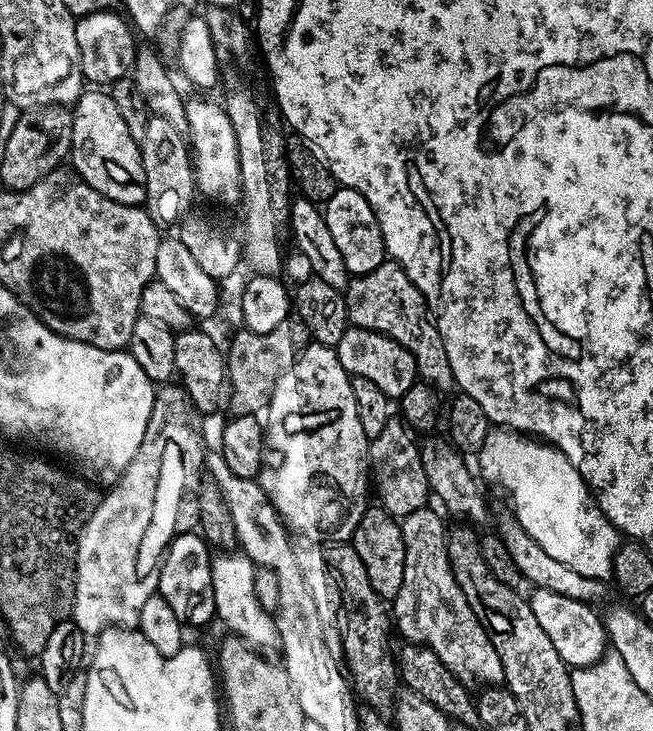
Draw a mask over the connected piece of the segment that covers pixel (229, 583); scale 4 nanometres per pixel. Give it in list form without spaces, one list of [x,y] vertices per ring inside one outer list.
[[[224,550],[212,557],[212,593],[216,607],[215,619],[221,620],[233,636],[242,638],[260,656],[276,658],[281,655],[280,635],[273,613],[262,610],[254,595],[256,565],[239,550]]]

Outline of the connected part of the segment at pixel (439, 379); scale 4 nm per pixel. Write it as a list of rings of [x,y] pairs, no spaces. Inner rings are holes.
[[[385,262],[365,276],[352,276],[348,287],[343,289],[343,294],[348,307],[349,325],[376,331],[400,343],[413,355],[417,377],[423,383],[432,385],[441,393],[453,391],[454,381],[442,334],[438,334],[430,309],[418,286],[414,286],[414,282],[399,264]]]

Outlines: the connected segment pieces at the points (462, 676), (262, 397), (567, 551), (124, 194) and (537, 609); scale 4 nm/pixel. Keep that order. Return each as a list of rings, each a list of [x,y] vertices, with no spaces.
[[[425,506],[403,517],[400,529],[406,546],[406,562],[402,590],[398,590],[396,599],[390,604],[395,631],[397,628],[405,641],[434,650],[434,654],[438,654],[444,665],[464,684],[499,685],[504,679],[504,671],[498,650],[494,650],[488,632],[470,610],[470,602],[462,598],[458,582],[454,582],[448,550],[442,539],[446,532],[443,518],[432,506]]]
[[[290,318],[282,322],[268,334],[254,334],[245,328],[238,330],[230,342],[230,348],[226,350],[225,369],[228,383],[226,408],[228,404],[228,414],[231,417],[248,413],[259,415],[267,409],[272,400],[277,378],[308,347],[310,337],[306,326],[299,318]]]
[[[503,426],[493,427],[486,434],[486,442],[478,454],[480,460],[479,475],[488,480],[496,480],[500,488],[508,491],[512,499],[514,519],[522,526],[522,530],[532,533],[534,542],[550,554],[550,558],[558,558],[558,562],[566,562],[570,570],[578,570],[586,578],[611,581],[613,579],[612,566],[616,552],[622,545],[622,533],[608,519],[606,514],[596,504],[596,497],[588,490],[588,484],[578,474],[578,470],[547,442],[541,442],[523,432],[514,432]]]
[[[104,90],[81,91],[72,108],[71,167],[98,194],[123,204],[144,204],[146,198],[146,170],[140,145],[131,137],[122,120],[114,98]]]
[[[532,588],[530,594],[532,596],[527,597],[527,602],[530,610],[534,610],[534,618],[538,618],[542,630],[546,630],[550,642],[554,642],[554,650],[558,650],[562,662],[569,669],[588,668],[605,656],[609,647],[608,634],[601,613],[596,613],[591,603],[566,598],[566,594],[554,594],[554,590],[545,588]]]

